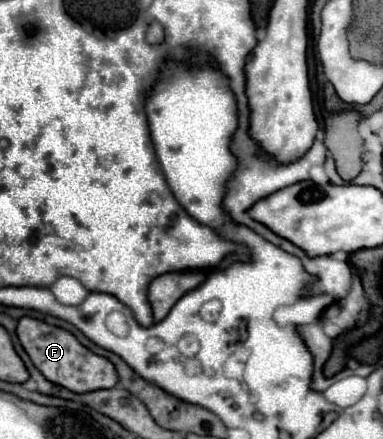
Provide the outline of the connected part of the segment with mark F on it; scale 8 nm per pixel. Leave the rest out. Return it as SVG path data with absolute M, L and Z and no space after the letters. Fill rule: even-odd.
M21 317L17 325L17 337L31 357L33 365L49 379L51 383L57 383L73 393L87 393L97 389L111 389L117 385L117 371L111 361L105 357L99 357L85 349L69 331L47 325L45 321L33 319L33 317ZM81 359L81 361L75 361Z

